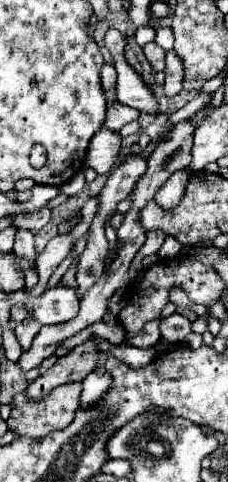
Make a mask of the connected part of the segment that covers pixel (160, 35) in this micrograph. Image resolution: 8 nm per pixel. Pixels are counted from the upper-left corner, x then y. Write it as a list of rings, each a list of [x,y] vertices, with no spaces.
[[[159,28],[155,42],[157,42],[163,50],[171,50],[171,48],[173,48],[173,30],[171,30],[171,28]]]

